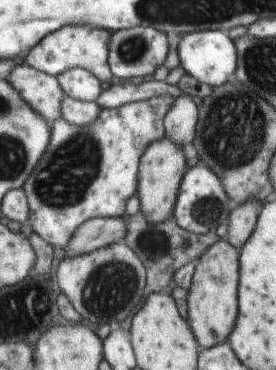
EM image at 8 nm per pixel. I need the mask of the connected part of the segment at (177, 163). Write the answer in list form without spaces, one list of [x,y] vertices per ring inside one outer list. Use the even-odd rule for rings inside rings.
[[[166,137],[151,143],[142,154],[139,163],[137,194],[140,200],[139,210],[142,211],[148,223],[162,223],[173,215],[181,179],[188,169],[185,160],[182,148]]]

